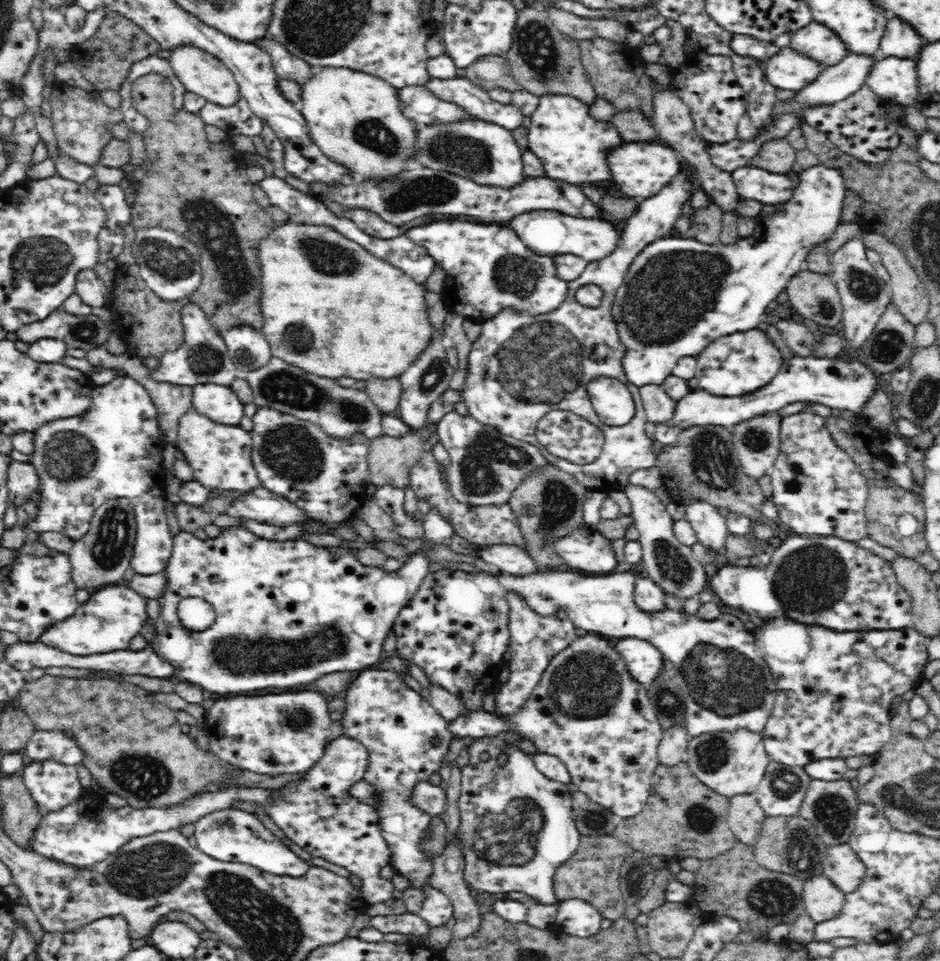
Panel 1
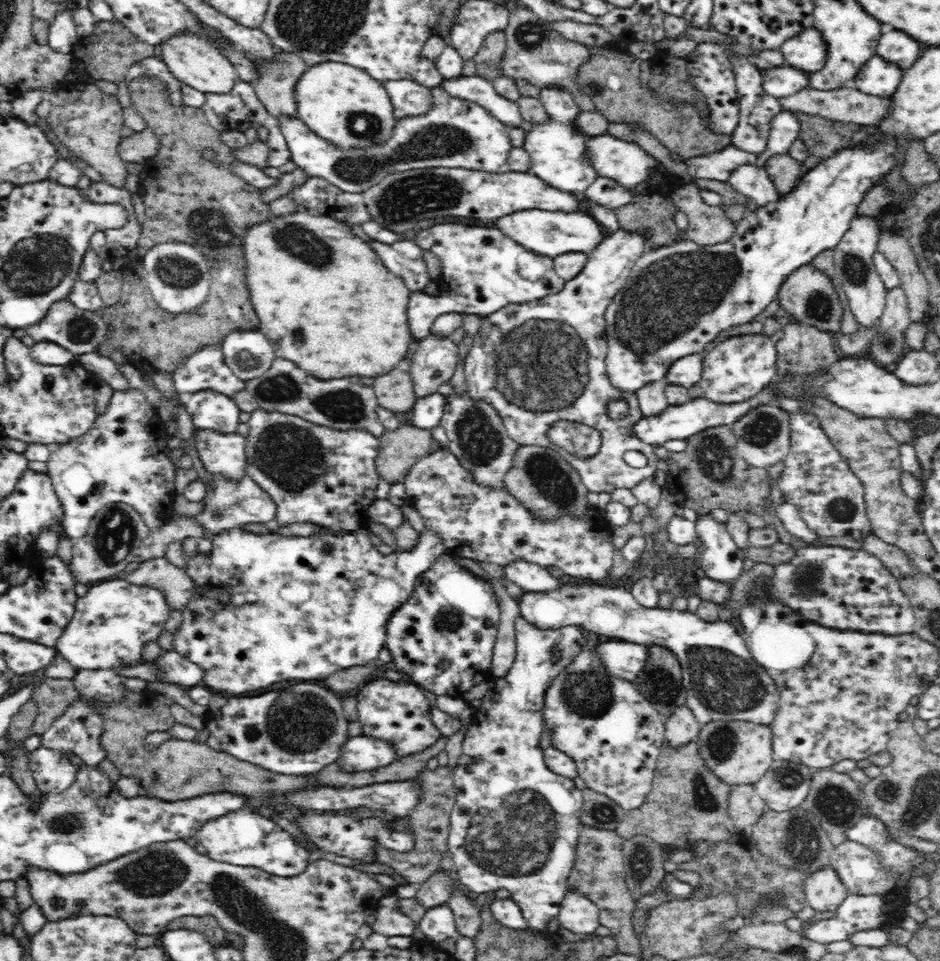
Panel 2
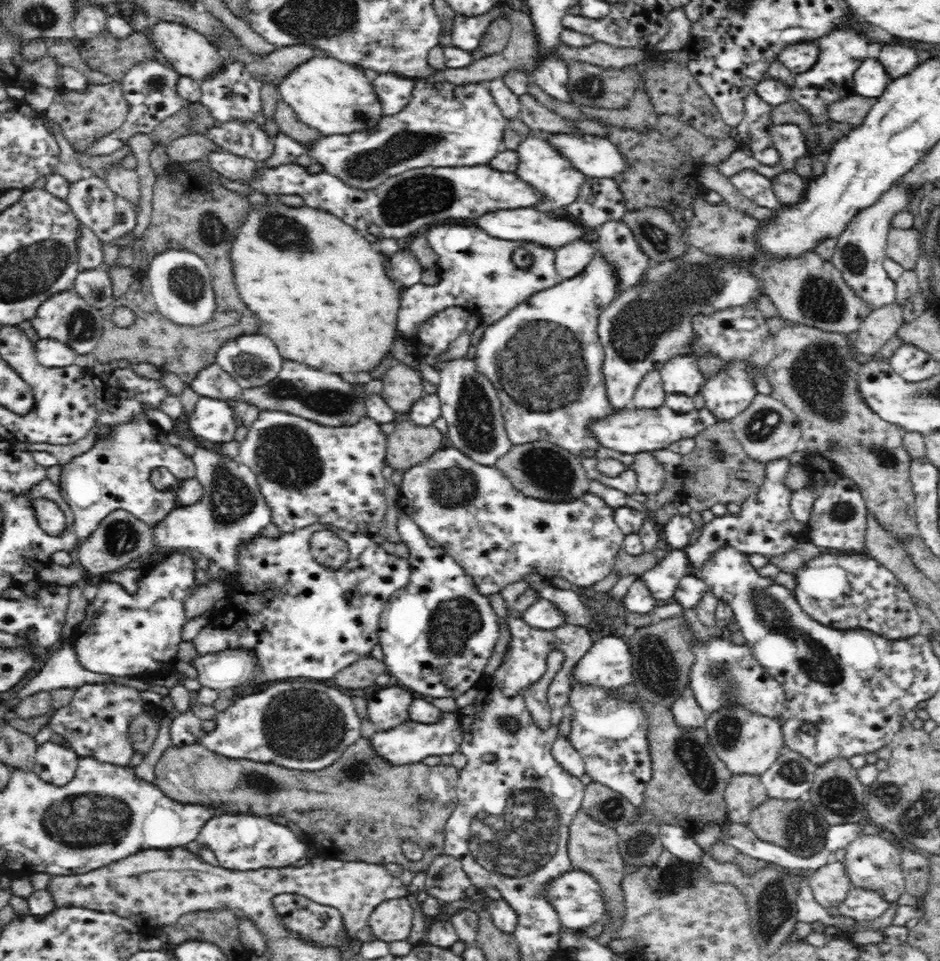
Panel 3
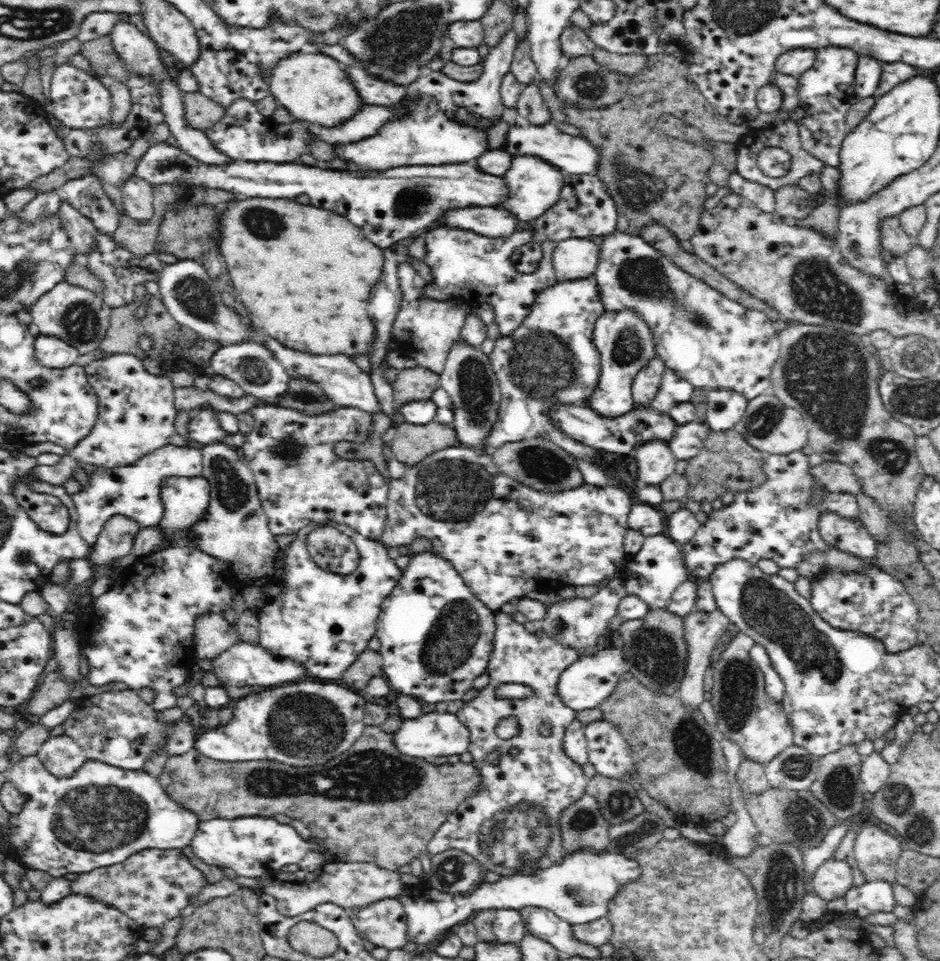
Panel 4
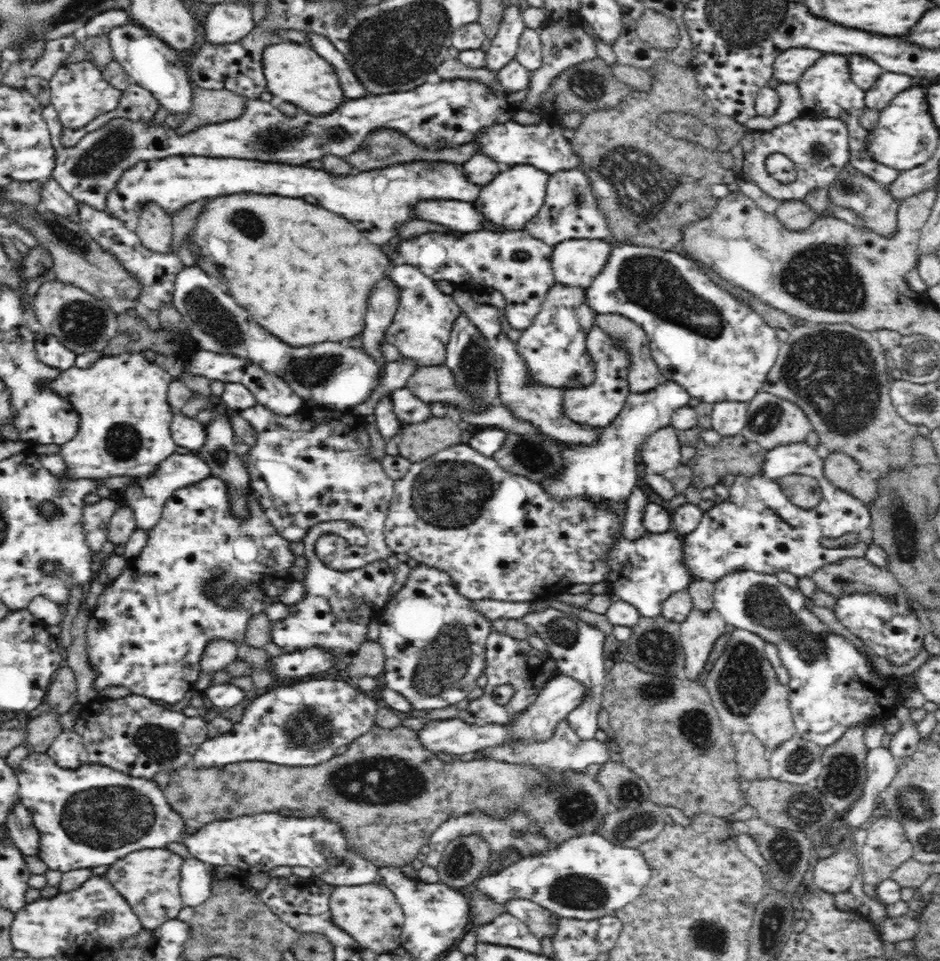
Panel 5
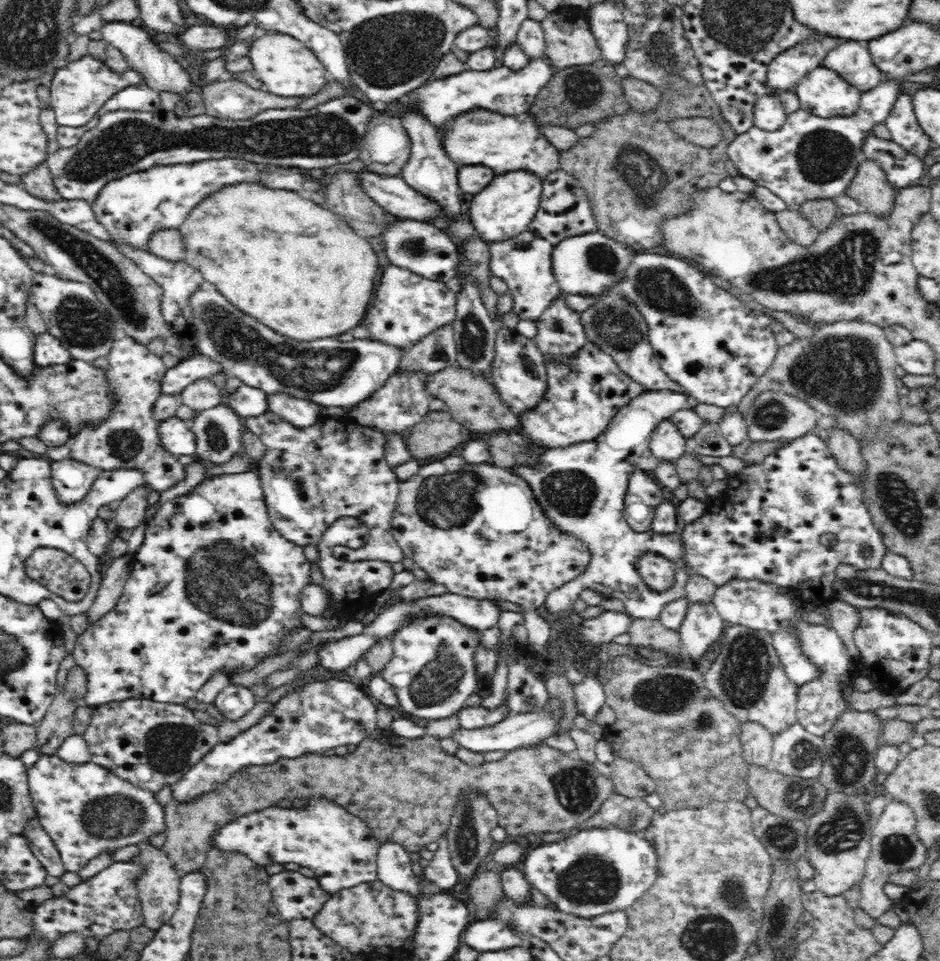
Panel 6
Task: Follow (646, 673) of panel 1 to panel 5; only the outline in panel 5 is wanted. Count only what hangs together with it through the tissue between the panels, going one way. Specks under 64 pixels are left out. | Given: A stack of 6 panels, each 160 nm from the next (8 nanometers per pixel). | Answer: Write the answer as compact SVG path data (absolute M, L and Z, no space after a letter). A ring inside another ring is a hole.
M562 673L556 674L552 677L536 695L536 698L519 714L516 718L512 719L510 724L486 724L486 726L476 726L466 724L460 718L444 719L441 722L431 723L425 730L419 732L421 735L421 742L435 753L448 753L450 755L464 755L470 752L482 754L485 749L496 749L497 746L516 745L522 743L546 743L552 738L555 738L557 728L561 723L567 721L569 712L572 712L576 705L581 701L584 696L585 688L579 683L564 676Z

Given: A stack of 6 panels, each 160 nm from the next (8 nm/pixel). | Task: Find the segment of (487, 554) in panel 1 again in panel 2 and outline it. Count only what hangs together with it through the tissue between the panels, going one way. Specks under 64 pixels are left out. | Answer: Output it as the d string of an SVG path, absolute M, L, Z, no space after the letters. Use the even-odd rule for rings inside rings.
M515 561L503 570L506 578L523 590L530 592L546 592L558 588L560 582L553 574L548 573L544 566L533 562Z

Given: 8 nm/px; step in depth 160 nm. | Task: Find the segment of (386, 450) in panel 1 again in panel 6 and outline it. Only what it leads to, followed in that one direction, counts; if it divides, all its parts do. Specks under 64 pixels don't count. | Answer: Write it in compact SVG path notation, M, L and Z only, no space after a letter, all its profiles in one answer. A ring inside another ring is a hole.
M443 408L430 411L422 422L410 429L406 445L414 458L424 460L438 454L453 454L469 441L470 431Z

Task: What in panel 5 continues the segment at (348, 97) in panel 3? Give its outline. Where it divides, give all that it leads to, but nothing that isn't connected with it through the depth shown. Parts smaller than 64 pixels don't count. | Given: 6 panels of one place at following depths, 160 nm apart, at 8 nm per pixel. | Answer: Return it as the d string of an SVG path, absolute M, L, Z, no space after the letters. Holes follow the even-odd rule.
M294 41L270 43L262 50L261 69L267 82L266 90L310 114L327 113L335 109L342 99L346 99L337 84L332 65L307 45Z

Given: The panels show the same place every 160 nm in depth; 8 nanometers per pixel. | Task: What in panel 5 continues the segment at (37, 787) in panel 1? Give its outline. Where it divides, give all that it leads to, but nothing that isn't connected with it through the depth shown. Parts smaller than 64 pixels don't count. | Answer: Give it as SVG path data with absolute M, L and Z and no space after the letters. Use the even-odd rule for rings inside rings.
M64 731L52 744L47 756L55 760L60 767L75 768L89 763L83 739L80 734L71 731Z

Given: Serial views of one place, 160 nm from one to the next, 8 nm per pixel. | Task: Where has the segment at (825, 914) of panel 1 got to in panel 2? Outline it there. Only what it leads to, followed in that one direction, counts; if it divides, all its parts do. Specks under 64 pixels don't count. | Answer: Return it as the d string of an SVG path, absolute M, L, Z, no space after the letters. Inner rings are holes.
M827 864L822 870L809 872L804 882L805 900L815 912L836 912L849 895L835 870Z

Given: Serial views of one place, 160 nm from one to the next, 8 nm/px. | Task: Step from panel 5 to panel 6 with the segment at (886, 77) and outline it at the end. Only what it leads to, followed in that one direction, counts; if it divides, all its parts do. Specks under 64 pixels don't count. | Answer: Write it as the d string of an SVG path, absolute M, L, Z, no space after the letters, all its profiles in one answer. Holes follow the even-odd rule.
M896 80L881 82L867 93L861 93L858 108L851 115L835 117L819 117L801 108L787 116L783 128L776 132L765 132L754 126L746 134L736 135L728 145L729 160L738 168L740 175L746 176L758 186L770 189L778 197L784 199L790 208L797 207L807 200L820 198L833 199L844 195L856 176L860 164L866 160L864 154L864 138L873 134L872 128L883 124L888 118L896 99L900 96L900 84Z

